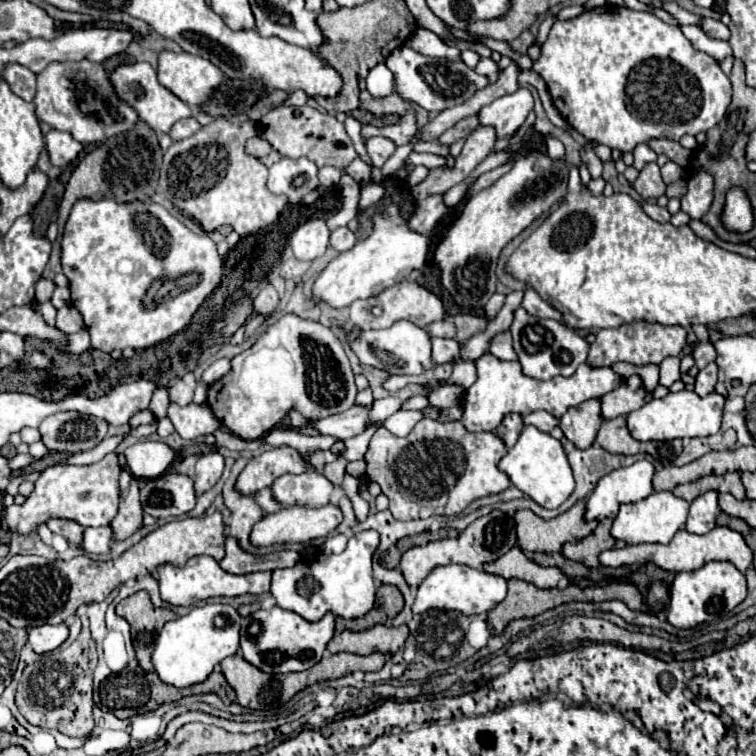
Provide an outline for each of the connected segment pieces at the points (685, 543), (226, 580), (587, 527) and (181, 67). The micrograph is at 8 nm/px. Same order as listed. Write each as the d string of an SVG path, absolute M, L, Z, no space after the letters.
M715 527L713 531L705 533L705 535L695 535L689 533L685 529L679 529L675 533L675 537L667 543L641 543L641 545L627 545L623 549L609 549L603 551L599 555L601 563L607 567L621 567L621 565L633 565L633 563L649 563L653 561L657 567L665 569L665 571L695 571L699 567L703 567L707 561L731 561L741 573L745 573L747 569L751 569L753 565L753 551L747 547L745 539L741 533L729 529L729 527Z
M199 555L187 561L183 567L177 565L161 565L159 569L159 591L161 599L169 605L193 605L201 599L209 597L237 597L245 593L261 595L269 591L271 585L271 571L265 573L247 573L247 575L231 575L219 567L215 559L209 555Z
M581 499L579 503L575 503L569 511L553 517L553 519L541 519L539 515L535 515L533 511L529 509L521 509L517 511L515 515L515 521L517 521L517 537L519 537L519 545L527 551L543 551L543 553L557 553L561 551L563 543L569 543L569 541L579 541L583 537L587 537L595 527L597 527L597 521L591 521L587 523L583 519L585 515L585 499Z
M163 49L159 53L159 83L171 89L181 101L199 107L211 91L225 81L223 71L209 59L191 53L173 53Z

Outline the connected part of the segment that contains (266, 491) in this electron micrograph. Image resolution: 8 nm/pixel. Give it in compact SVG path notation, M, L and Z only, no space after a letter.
M269 487L259 489L253 497L255 497L257 505L259 505L263 511L267 511L267 513L277 513L277 511L281 509L281 505L273 499L273 495L271 495L271 489L269 489Z

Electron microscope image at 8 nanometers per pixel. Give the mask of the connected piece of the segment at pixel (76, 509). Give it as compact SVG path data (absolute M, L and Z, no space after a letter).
M109 453L93 465L55 465L41 471L35 491L27 497L25 505L11 505L5 509L5 521L15 533L31 533L51 517L71 519L83 527L109 525L117 515L119 503L119 473L117 455Z

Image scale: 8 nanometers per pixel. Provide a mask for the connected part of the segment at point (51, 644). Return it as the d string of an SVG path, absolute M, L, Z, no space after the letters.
M65 623L59 625L39 625L29 629L29 645L35 653L47 653L57 649L69 637L69 627Z

